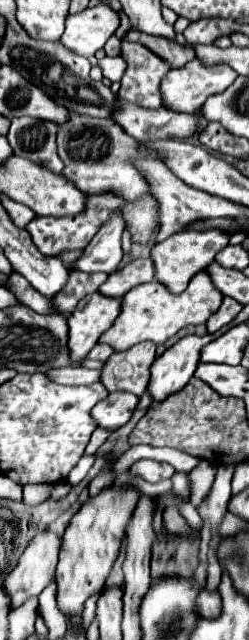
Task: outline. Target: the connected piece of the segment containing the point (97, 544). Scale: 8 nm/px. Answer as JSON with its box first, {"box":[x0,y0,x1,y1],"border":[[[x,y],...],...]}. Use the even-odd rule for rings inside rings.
{"box":[56,485,140,617],"border":[[[128,485],[126,489],[110,487],[104,489],[100,495],[90,497],[80,511],[70,519],[60,547],[60,559],[56,565],[56,583],[58,583],[58,597],[56,603],[64,617],[76,615],[76,611],[84,609],[88,597],[100,593],[104,589],[104,581],[110,573],[110,567],[118,555],[120,541],[124,537],[124,527],[136,507],[136,499],[140,491]]]}

